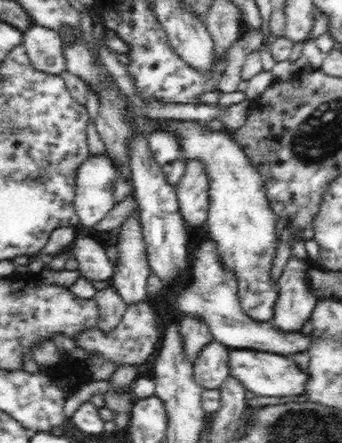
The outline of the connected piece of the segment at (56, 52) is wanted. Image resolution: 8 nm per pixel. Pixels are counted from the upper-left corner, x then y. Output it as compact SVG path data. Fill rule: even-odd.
M31 24L27 33L23 34L22 45L27 49L28 57L35 69L48 75L62 76L66 70L66 58L62 38L57 31L44 28L37 24Z

